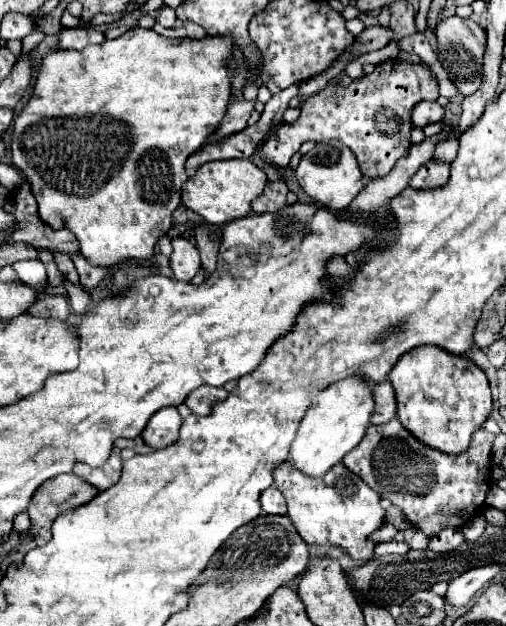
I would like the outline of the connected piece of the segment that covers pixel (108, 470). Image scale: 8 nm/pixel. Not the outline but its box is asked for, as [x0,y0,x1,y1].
[74,448,122,490]

